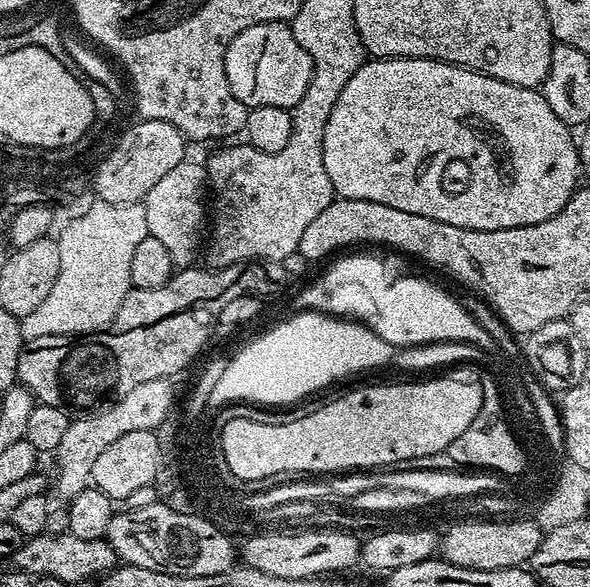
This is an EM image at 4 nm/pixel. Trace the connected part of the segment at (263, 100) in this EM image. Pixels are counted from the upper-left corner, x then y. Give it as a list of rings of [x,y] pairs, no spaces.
[[[262,23],[261,25],[249,25],[227,46],[225,53],[225,73],[229,81],[229,89],[233,89],[233,97],[241,101],[248,109],[252,107],[286,107],[294,109],[297,101],[305,97],[305,89],[311,80],[311,58],[301,45],[297,45],[297,37],[293,37],[290,26],[287,23]]]

